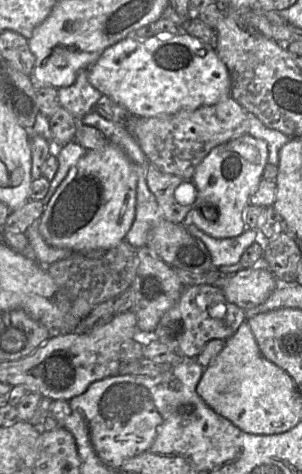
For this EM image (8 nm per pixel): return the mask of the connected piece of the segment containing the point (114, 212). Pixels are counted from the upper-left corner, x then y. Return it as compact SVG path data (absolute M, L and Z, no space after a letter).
M112 143L87 151L58 186L39 219L39 232L54 247L82 253L109 250L125 240L135 219L138 178L126 154Z

